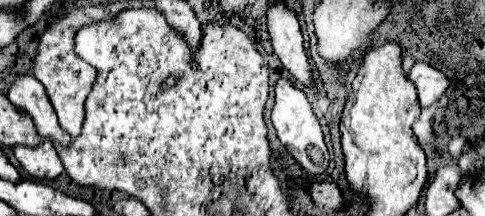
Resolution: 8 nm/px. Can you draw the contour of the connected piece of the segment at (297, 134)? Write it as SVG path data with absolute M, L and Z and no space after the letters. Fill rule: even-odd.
M279 78L275 84L275 106L273 106L273 114L271 114L273 126L277 130L277 136L281 140L281 144L287 148L287 152L303 166L307 168L311 174L321 174L327 168L327 160L329 160L329 152L327 146L323 142L323 132L321 132L321 124L311 108L309 98L305 96L303 90L299 90L295 84L291 84L287 78ZM311 150L319 150L319 158L315 160L311 156Z

